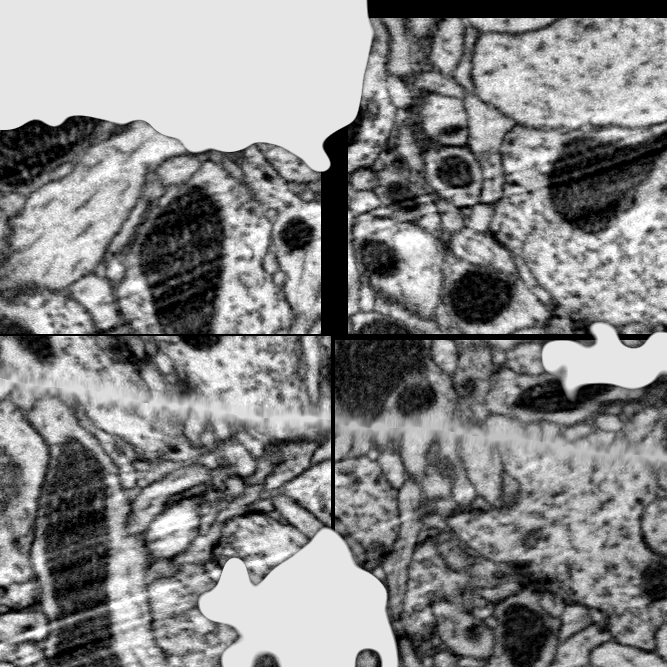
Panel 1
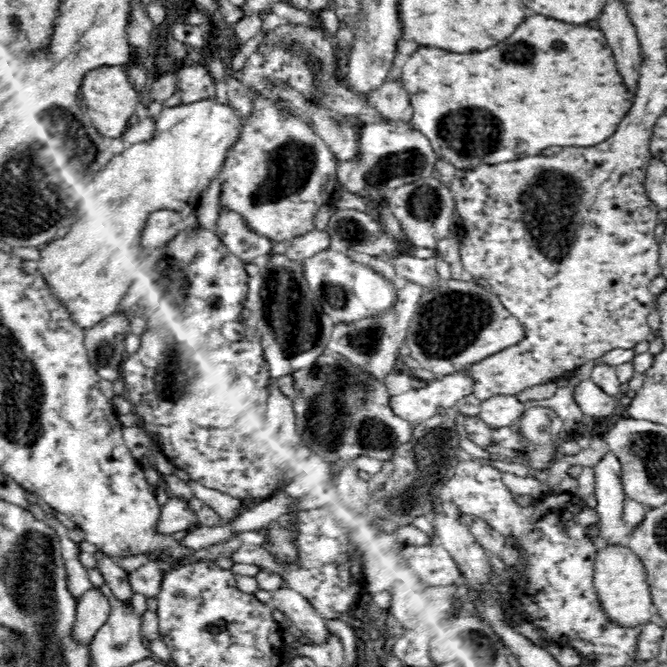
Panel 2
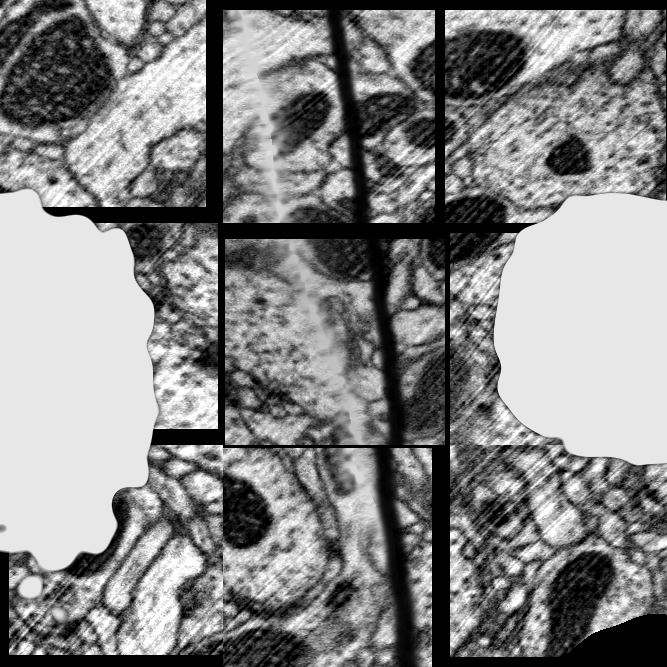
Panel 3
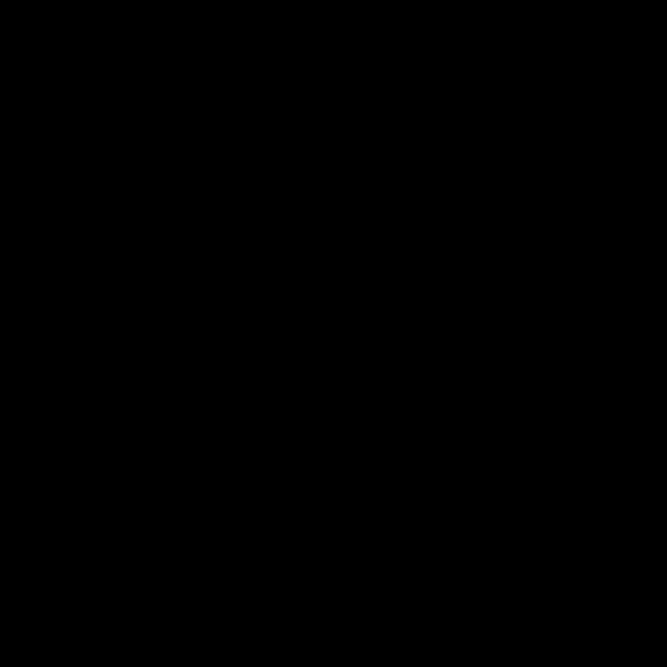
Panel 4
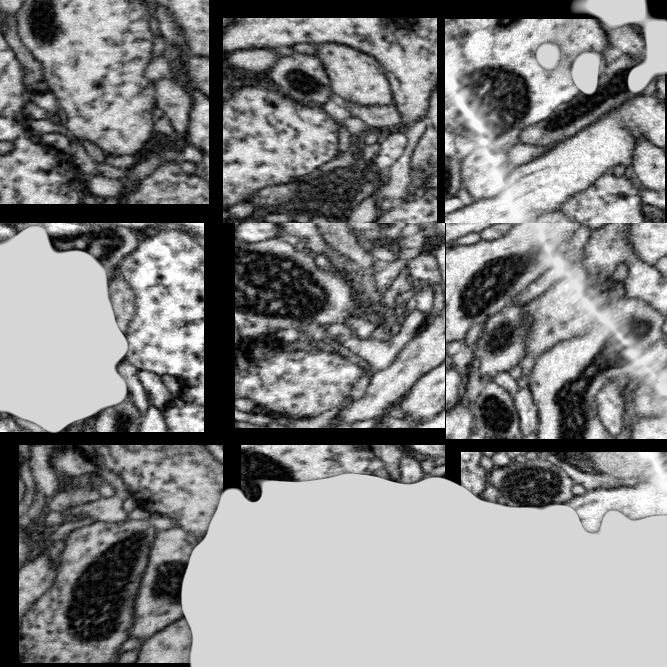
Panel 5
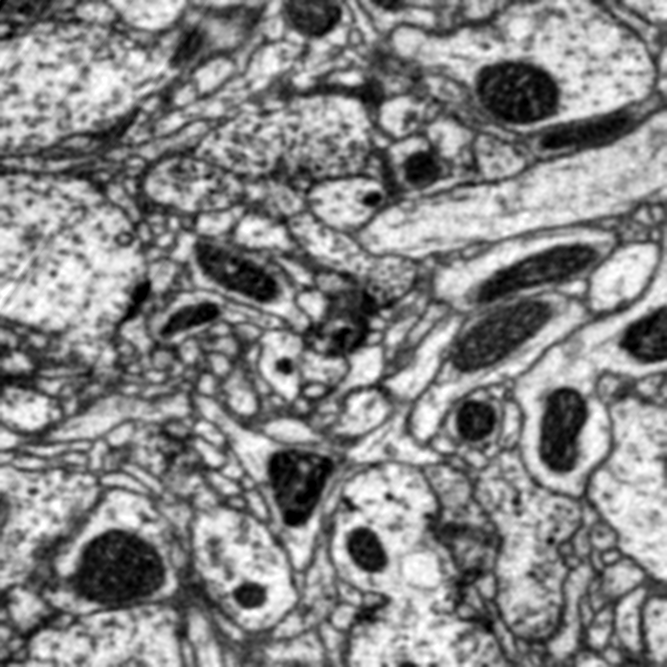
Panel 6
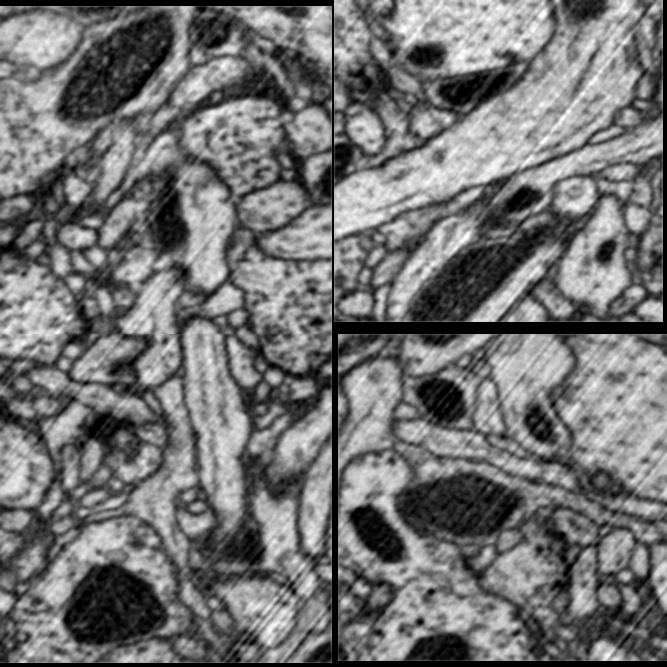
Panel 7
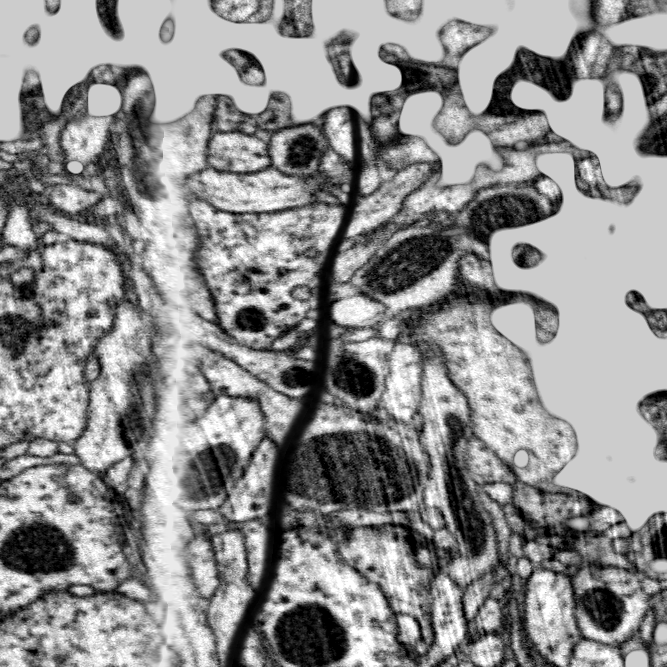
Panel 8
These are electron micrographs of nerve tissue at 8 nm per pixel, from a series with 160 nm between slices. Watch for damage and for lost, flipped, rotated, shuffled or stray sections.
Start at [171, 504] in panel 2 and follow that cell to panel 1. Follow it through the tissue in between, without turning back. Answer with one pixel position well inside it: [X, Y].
[152, 500]

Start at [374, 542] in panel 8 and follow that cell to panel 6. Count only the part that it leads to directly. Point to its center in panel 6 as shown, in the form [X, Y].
[532, 521]

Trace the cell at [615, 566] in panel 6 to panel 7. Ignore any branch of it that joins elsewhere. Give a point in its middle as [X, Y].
[615, 550]

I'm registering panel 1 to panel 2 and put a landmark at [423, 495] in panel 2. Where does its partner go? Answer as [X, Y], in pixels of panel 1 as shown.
[470, 459]

